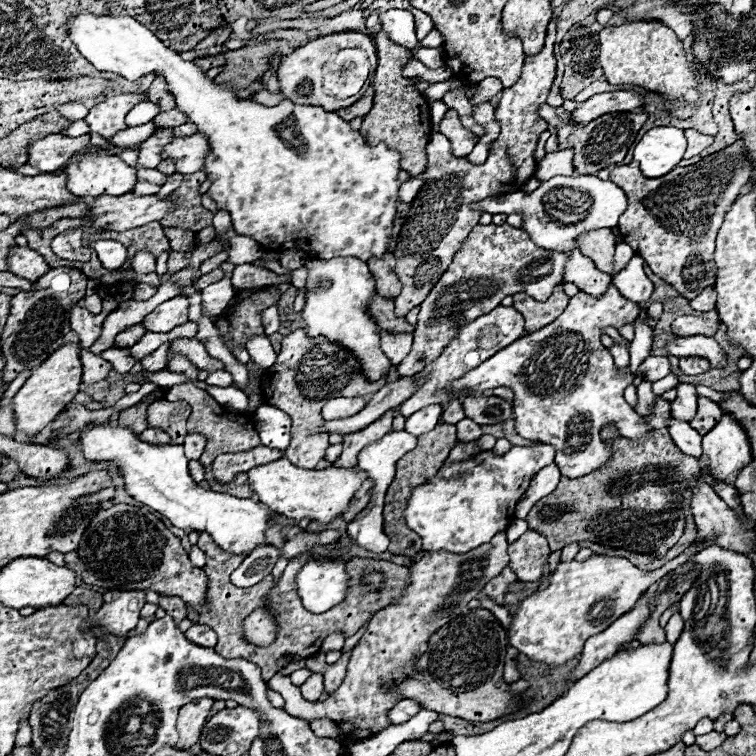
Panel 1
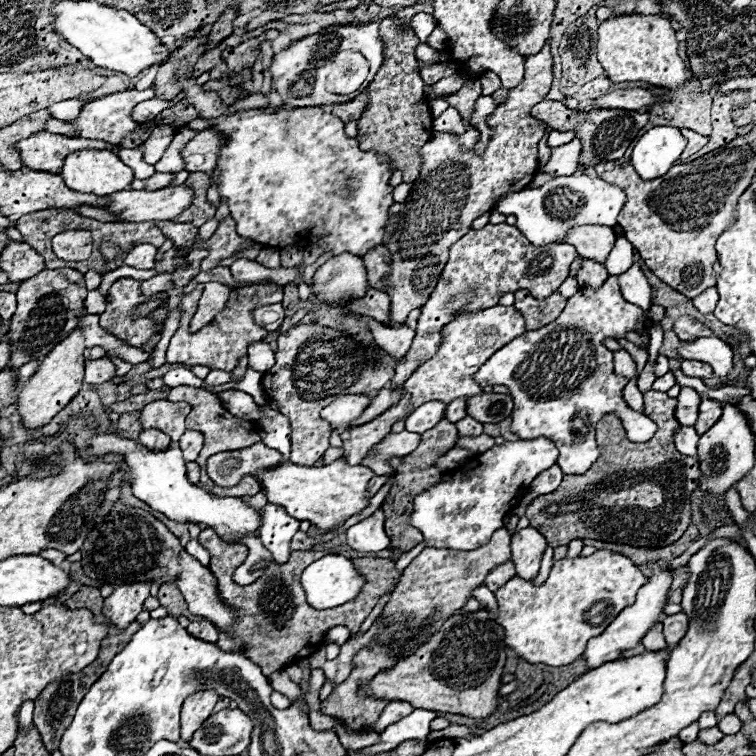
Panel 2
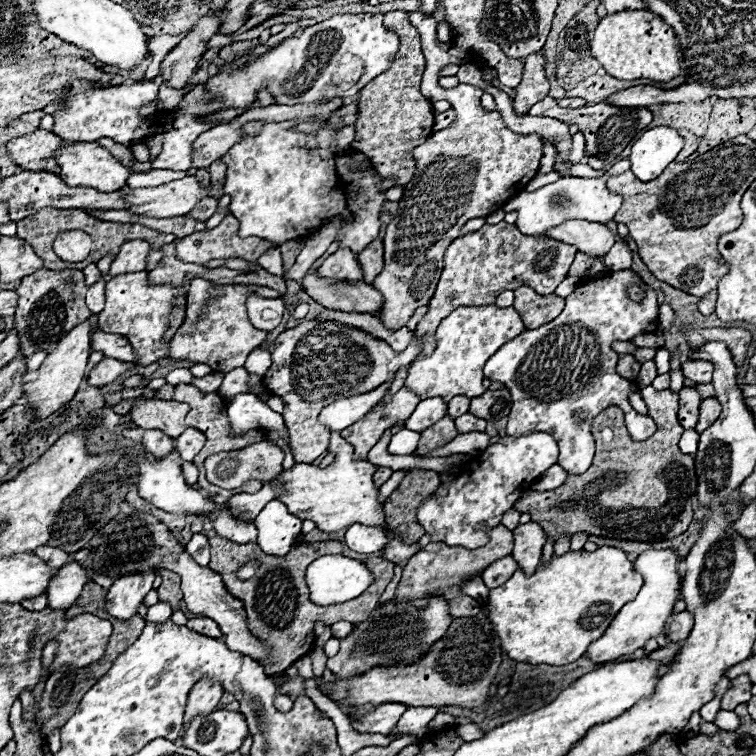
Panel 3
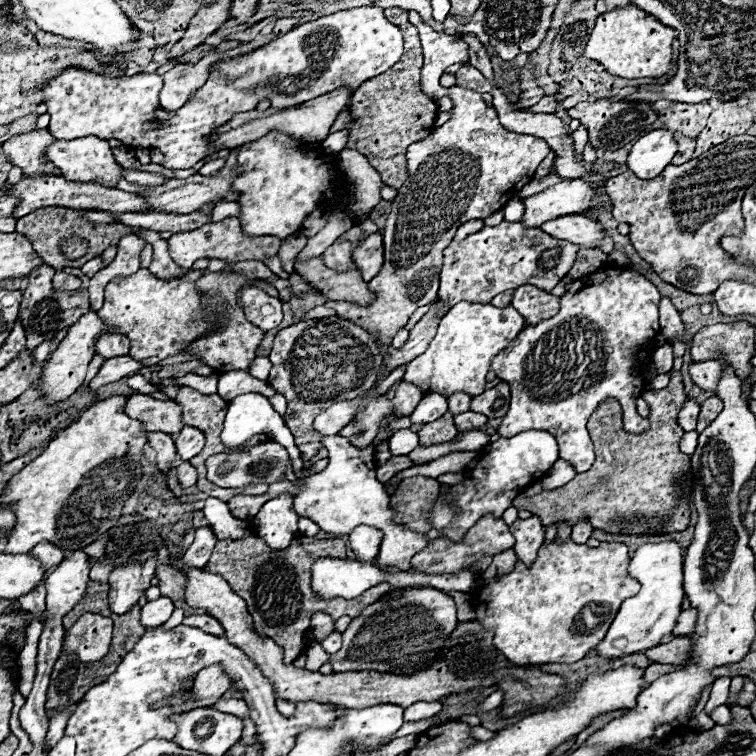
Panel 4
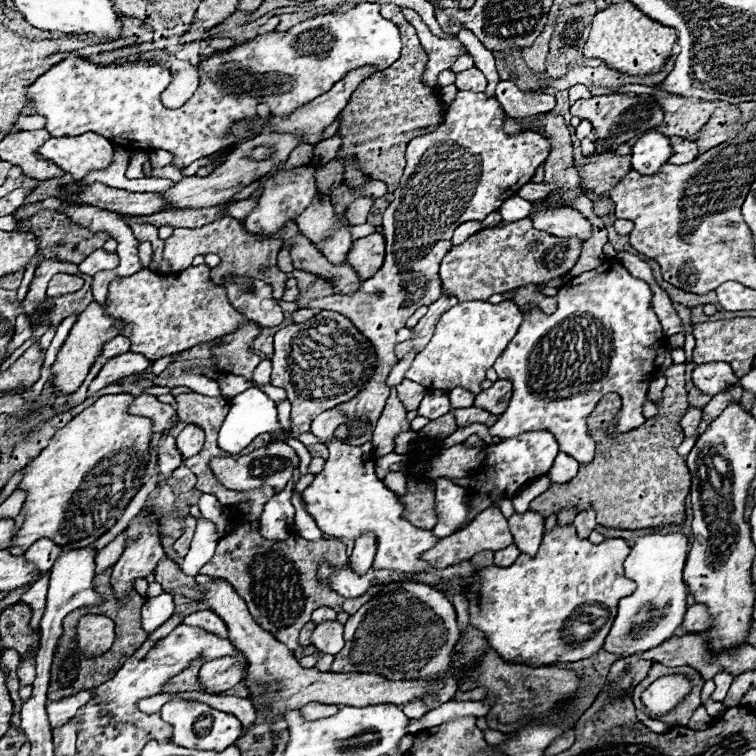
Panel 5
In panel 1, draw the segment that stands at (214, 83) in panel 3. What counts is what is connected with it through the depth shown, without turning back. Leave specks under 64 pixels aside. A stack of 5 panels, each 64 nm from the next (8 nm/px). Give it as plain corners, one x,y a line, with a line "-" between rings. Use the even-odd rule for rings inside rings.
338,32
338,34
316,38
316,40
308,42
306,46
296,48
292,54
282,58
276,74
280,78
280,92
284,94
284,98
288,98
288,100
292,100
296,104
316,104
316,106
322,106
324,110
330,110
330,112
346,108
344,100
336,100
332,96
324,96
324,92
320,88
320,68
324,66
324,60
332,52
338,52
340,48
364,48
364,52
368,52
368,58
376,66
376,50
374,50
372,38
366,36
366,34
360,34
360,32

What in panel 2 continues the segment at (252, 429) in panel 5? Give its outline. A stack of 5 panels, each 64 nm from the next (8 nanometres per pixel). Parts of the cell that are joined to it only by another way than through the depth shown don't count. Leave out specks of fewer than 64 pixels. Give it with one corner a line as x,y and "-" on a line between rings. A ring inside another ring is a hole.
222,390
218,392
225,408
234,416
240,416
244,421
258,421
260,406
252,400
252,396
240,390

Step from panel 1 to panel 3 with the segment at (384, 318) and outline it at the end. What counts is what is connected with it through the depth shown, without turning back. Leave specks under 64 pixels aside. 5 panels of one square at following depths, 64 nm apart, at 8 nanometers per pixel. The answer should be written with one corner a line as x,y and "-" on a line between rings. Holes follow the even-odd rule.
312,272
304,276
304,288
312,300
330,310
378,314
382,306
382,294
364,282
332,282
318,278
318,272

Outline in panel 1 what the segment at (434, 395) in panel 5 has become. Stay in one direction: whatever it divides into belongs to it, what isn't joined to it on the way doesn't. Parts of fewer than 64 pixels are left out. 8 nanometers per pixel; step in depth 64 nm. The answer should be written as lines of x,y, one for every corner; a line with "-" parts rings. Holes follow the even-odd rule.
432,404
432,406
426,406
418,412
414,412
408,420
406,420
406,430
412,432
414,436
420,436
428,430
432,430
438,422
440,422
440,416
442,416
442,406
440,404

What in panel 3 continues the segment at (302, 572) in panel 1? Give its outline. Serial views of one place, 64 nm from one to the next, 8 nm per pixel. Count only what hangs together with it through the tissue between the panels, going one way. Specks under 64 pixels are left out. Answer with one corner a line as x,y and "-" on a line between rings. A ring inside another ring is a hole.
328,554
306,568
306,584
314,604
332,606
358,598
372,584
372,574
358,560

